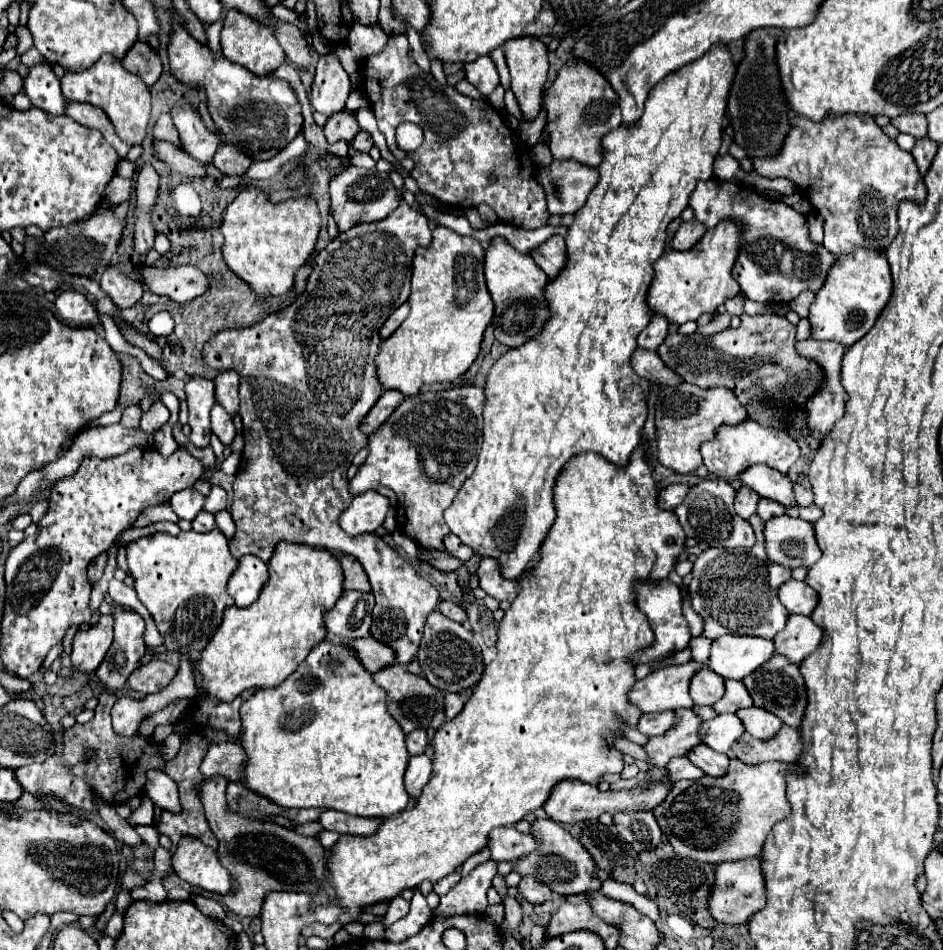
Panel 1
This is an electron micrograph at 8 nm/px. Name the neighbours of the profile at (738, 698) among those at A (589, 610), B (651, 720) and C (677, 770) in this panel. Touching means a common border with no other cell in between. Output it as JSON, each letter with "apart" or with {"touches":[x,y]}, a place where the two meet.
{"A":"apart","B":"apart","C":"apart"}

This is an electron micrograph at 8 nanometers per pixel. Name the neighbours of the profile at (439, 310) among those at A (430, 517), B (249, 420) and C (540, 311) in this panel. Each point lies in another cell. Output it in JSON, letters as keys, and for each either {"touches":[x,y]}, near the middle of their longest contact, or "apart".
{"A":{"touches":[423,388]},"B":{"touches":[412,263]},"C":{"touches":[487,288]}}

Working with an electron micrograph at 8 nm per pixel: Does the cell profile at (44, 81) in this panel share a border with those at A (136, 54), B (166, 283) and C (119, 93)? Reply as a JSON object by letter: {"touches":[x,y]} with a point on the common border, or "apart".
{"A":"apart","B":"apart","C":{"touches":[61,91]}}

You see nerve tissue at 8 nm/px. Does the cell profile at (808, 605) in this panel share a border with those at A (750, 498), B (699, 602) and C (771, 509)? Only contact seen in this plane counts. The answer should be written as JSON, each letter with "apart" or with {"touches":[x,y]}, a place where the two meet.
{"A":"apart","B":{"touches":[779,597]},"C":"apart"}

